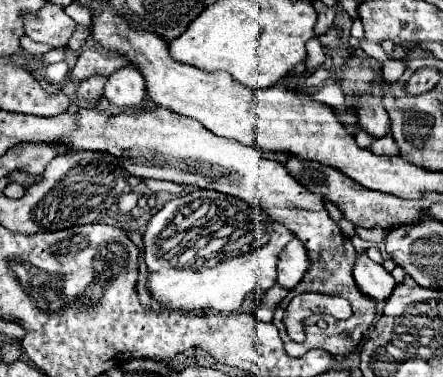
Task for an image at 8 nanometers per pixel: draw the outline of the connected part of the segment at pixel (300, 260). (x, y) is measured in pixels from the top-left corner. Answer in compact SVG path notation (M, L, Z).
M293 238L279 254L279 264L277 264L279 278L277 278L277 282L287 290L295 288L301 282L303 274L307 272L307 264L309 264L309 260L307 260L305 246L297 238Z

